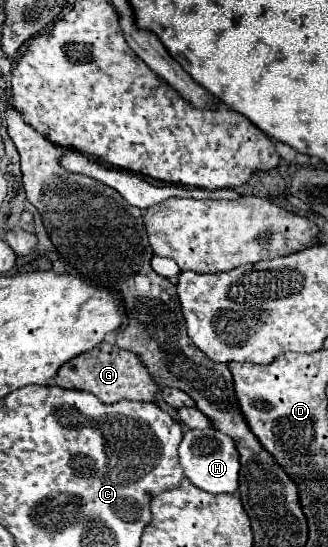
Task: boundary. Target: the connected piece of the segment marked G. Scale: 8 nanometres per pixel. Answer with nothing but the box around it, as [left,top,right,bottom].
[55,341,159,405]

